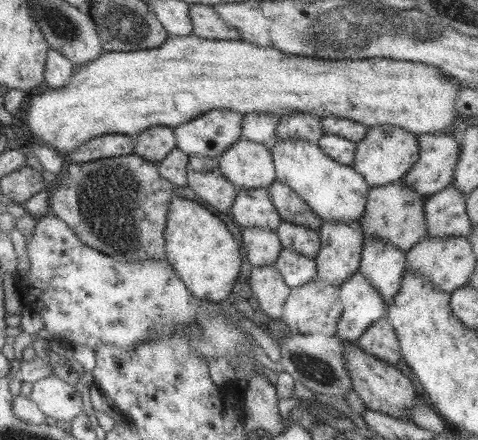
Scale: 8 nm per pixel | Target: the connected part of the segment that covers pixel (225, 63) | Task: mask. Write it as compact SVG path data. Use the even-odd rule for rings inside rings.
M170 36L165 40L161 46L157 48L147 48L140 51L131 52L107 52L104 51L101 56L97 56L95 60L83 64L83 66L77 66L73 68L72 80L69 80L63 88L57 90L49 89L44 93L37 93L30 100L30 106L27 109L27 122L29 123L32 138L40 140L42 144L54 148L59 154L70 157L70 153L84 142L92 140L97 136L103 136L107 134L121 134L137 137L140 132L143 132L147 128L152 126L163 125L175 128L180 124L185 124L199 115L209 112L210 110L217 108L229 108L233 112L239 112L241 115L246 115L251 112L269 112L269 114L277 114L282 117L285 115L293 114L295 112L301 112L301 114L317 115L321 119L326 116L337 116L341 118L349 118L355 120L355 122L365 124L367 127L373 127L380 124L390 124L391 126L397 126L399 128L405 128L407 132L413 133L413 135L421 134L433 134L443 133L445 128L451 126L454 123L456 116L459 116L457 108L455 108L455 101L457 101L457 95L461 91L459 84L453 84L445 72L437 66L429 66L423 63L414 63L406 60L393 60L393 59L343 59L343 60L325 60L314 59L313 57L288 55L282 53L273 47L260 47L256 44L239 40L213 40L209 38L199 38L199 36Z

